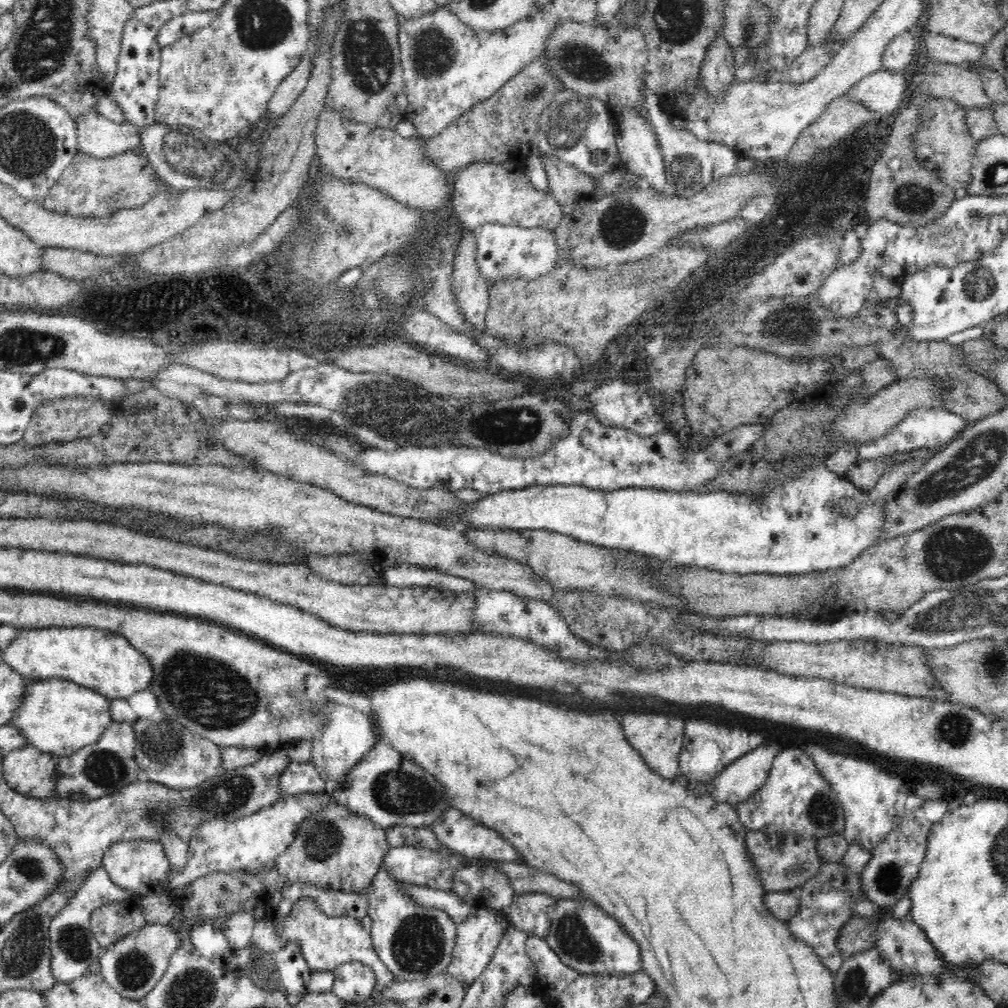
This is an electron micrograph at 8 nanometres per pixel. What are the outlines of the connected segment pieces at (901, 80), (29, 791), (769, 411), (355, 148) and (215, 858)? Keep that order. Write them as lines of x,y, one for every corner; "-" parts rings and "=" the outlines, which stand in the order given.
882,69
865,76
850,89
847,96
852,101
862,103
873,113
885,115
900,108
906,92
906,78
903,71
=
26,745
4,755
3,774
14,791
48,801
58,796
54,792
53,776
60,759
=
712,345
706,348
700,349
695,357
691,366
687,369
685,375
686,389
682,392
683,396
683,408
686,412
685,416
689,422
689,426
692,428
693,432
696,433
702,439
716,440
718,437
723,436
725,432
729,430
738,428
740,425
764,425
769,422
769,419
774,416
778,411
786,408
788,404
792,404
794,400
802,400
802,397
810,392
814,392
814,389
808,389
808,384
820,384
823,385
824,375
832,370
832,363
828,361
828,357
810,357
805,359
800,359
800,357
780,357
774,353
764,351
764,349
752,349
752,347
746,347
744,345
=
325,107
316,124
316,154
328,172
346,182
362,183
415,209
435,211
451,202
451,178
424,153
424,140
404,138
391,128
344,118
=
296,794
286,795
273,806
262,808
259,812
238,820
204,820
189,841
188,862
182,872
170,870
166,878
166,890
181,888
196,879
212,872
263,872
276,866
276,858
288,849
296,839
300,824
308,816
323,812
330,804
336,803
333,795

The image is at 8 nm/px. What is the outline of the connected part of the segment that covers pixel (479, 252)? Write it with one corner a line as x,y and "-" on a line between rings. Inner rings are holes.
483,224
476,230
476,266
489,284
521,278
536,280
548,272
558,262
558,245
555,233
547,228
520,228
506,224

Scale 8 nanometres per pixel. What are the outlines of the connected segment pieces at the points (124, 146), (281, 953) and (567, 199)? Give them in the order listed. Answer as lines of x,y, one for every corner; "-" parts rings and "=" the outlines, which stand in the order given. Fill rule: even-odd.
97,111
86,112
74,120
77,128
77,147
99,159
112,158
138,148
141,130
132,123
117,123
=
295,942
286,944
273,954
276,970
276,987
286,994
308,993
308,985
313,971
307,965
301,946
=
542,156
547,177
549,191
562,205
564,214
572,214
585,201
600,200
606,194
598,189
598,179
580,172
575,166
562,162
555,156

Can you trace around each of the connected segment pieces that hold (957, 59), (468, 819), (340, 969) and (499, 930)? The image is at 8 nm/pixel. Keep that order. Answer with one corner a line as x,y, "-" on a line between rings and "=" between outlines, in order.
924,29
923,30
918,30
917,32
920,33
921,31
923,31
923,35
924,35
924,38
925,38
925,43
926,43
926,48
927,48
927,53
924,57
926,57
927,59
937,61
937,62
940,62
940,63
950,63
950,64
957,64
957,65
966,64
966,62
978,62
978,60
979,60
979,62
983,63
984,45
971,43
971,42
964,42
963,40
958,40
958,39
955,39
955,38
952,38
952,37
949,37
949,36
934,34
933,32
925,31
=
451,807
430,828
441,845
448,848
449,852
453,854
465,856
468,859
522,863
520,853
516,851
516,848
508,840
505,840
496,830
475,821
471,816
464,815
464,812
456,808
=
345,962
332,970
332,992
345,1002
367,1002
377,984
376,973
362,962
=
477,906
474,913
468,915
464,922
457,925
457,937
455,940
452,960
447,966
447,973
458,978
460,984
468,988
483,970
490,964
500,940
504,936
508,926
508,918
499,910
490,909
486,906

